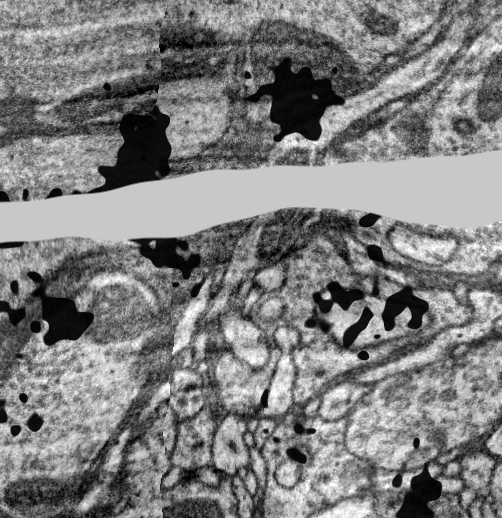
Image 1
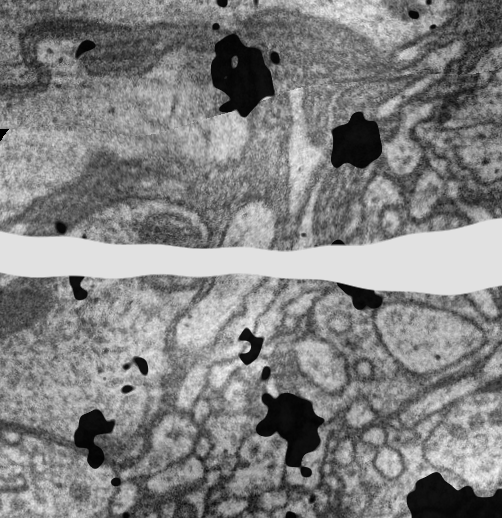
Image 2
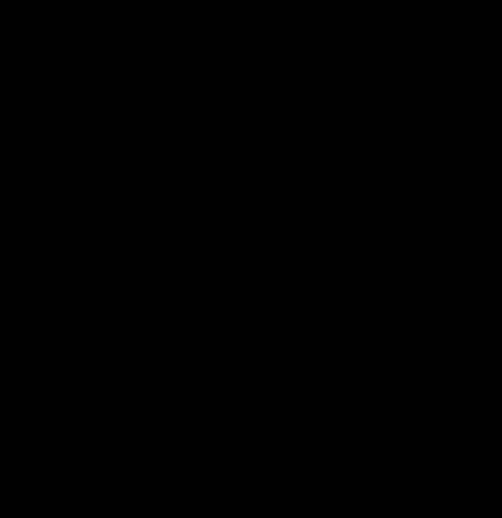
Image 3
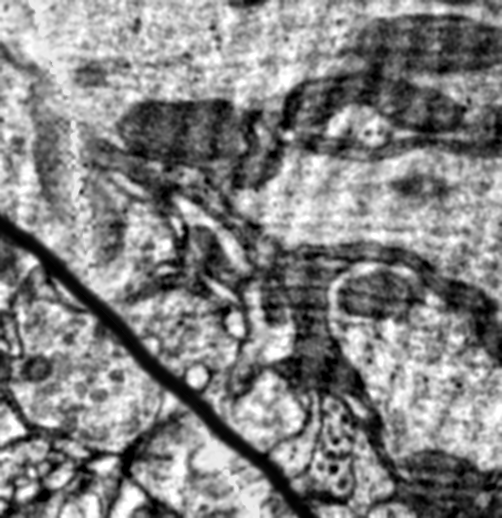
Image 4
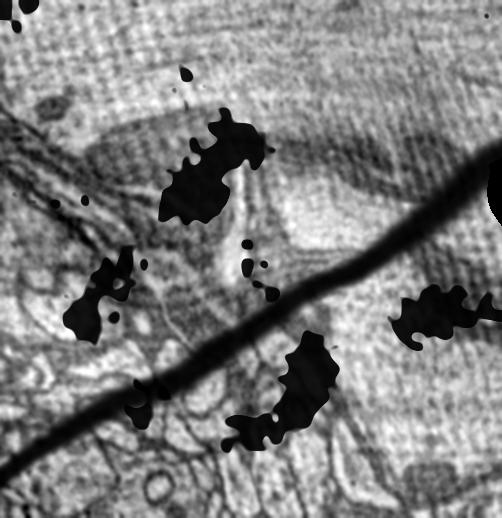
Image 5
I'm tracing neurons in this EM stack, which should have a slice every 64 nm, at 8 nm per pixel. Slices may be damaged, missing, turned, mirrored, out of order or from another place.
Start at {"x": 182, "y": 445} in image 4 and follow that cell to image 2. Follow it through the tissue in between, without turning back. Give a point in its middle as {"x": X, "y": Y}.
{"x": 369, "y": 504}

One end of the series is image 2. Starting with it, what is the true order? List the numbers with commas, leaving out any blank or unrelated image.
2, 5, 1, 4

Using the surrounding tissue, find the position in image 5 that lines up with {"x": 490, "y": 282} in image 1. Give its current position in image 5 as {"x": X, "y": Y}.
{"x": 15, "y": 361}

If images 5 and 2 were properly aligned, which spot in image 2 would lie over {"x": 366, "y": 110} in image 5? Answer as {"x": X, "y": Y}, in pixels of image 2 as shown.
{"x": 122, "y": 10}

